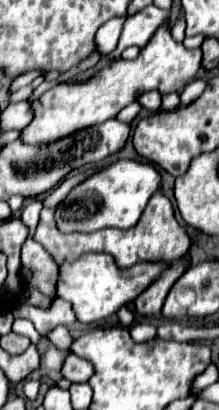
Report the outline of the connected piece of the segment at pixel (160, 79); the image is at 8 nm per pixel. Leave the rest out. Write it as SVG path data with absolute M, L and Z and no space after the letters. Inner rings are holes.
M166 21L166 25L158 29L158 33L154 33L150 45L140 49L140 55L134 61L118 59L102 71L94 73L90 79L84 79L80 83L62 83L46 91L32 103L34 121L22 131L20 139L26 143L50 143L74 133L76 129L98 125L116 117L120 109L136 101L146 91L156 89L162 95L172 91L180 93L186 83L196 77L202 63L202 51L186 49L182 43L174 41L174 37L170 35L170 27L170 21Z

